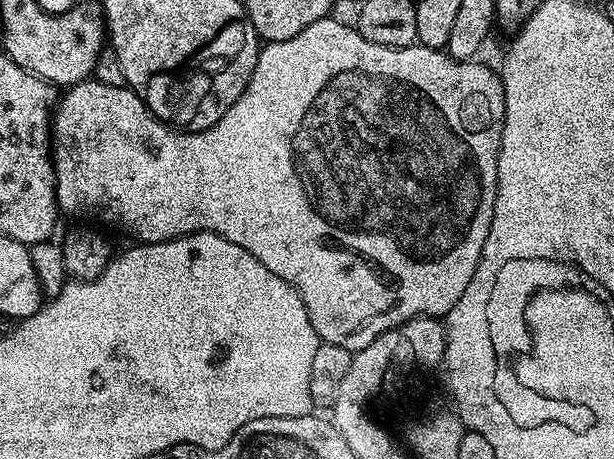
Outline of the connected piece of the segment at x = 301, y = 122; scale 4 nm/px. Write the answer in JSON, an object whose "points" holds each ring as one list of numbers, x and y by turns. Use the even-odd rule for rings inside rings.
{"points":[[332,16,324,17,315,23,311,23,311,27,299,31,299,35,295,35,291,39,268,42,257,54,255,71,251,75,243,95,239,95,239,99,235,99,235,103,231,103,231,107,227,107,227,111,223,115,223,119,219,119,219,123,215,123,198,133,187,133,166,125,165,122,160,121,150,113,149,106,145,104,145,98,141,94,133,92,124,84,108,85,105,81,90,79,80,81,78,85,68,86,60,94,59,100,51,113,51,156,55,179,57,180,55,191,57,192,58,210,62,214,70,213,73,217,85,212,94,213,97,217,105,216,107,220,114,221,115,224,122,225,125,229,133,229,134,235,137,236,136,240,141,243,170,241,176,237,186,237,188,233,207,232,217,233,231,243,239,243,239,247,243,247,243,251,255,255,255,259,259,259,259,263,263,263,263,267,267,267,267,271,275,271,275,275,279,275,279,279,283,279,288,285,297,289,298,295,301,296,303,303,307,307,311,327,315,327,318,338,327,345,356,351,367,347,367,343,374,341,380,333,391,331,416,317,444,318,451,311,451,307,455,307,455,303,459,303,459,298,462,297,463,291,467,291,467,283,471,283,471,275,475,275,475,267,481,258,483,243,487,243,487,235,491,227,491,215,495,211,497,160,499,159,499,147,501,146,501,132,505,126,505,92,503,91,501,74,496,68,488,69,487,66,480,65,480,60,457,61,449,56,448,52,432,49,420,43,414,43,402,49,383,47,379,43,371,43,367,39,363,39,363,35,358,33,352,24,344,25,341,21,333,20]]}

